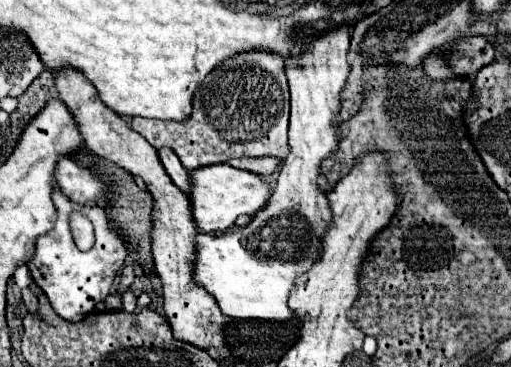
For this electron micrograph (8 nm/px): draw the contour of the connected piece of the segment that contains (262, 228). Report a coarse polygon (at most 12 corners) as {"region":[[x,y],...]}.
{"region":[[349,29],[285,61],[291,153],[247,227],[199,233],[195,281],[229,317],[287,299],[333,221]]}

